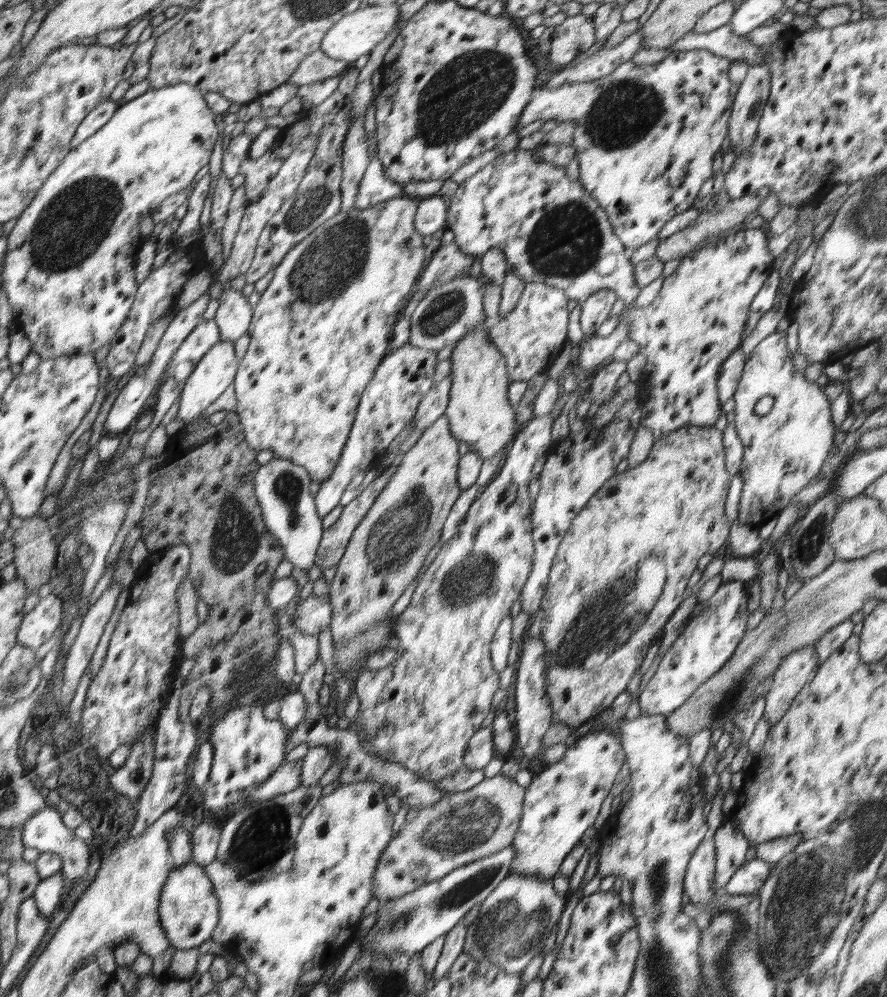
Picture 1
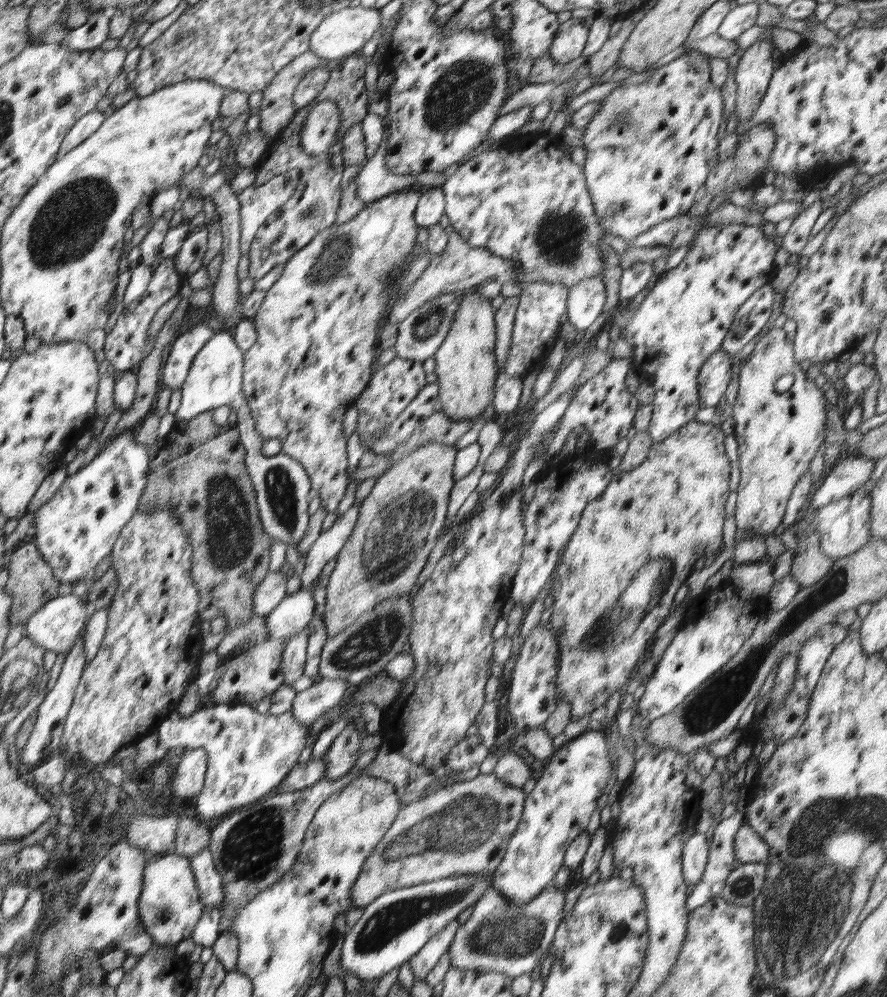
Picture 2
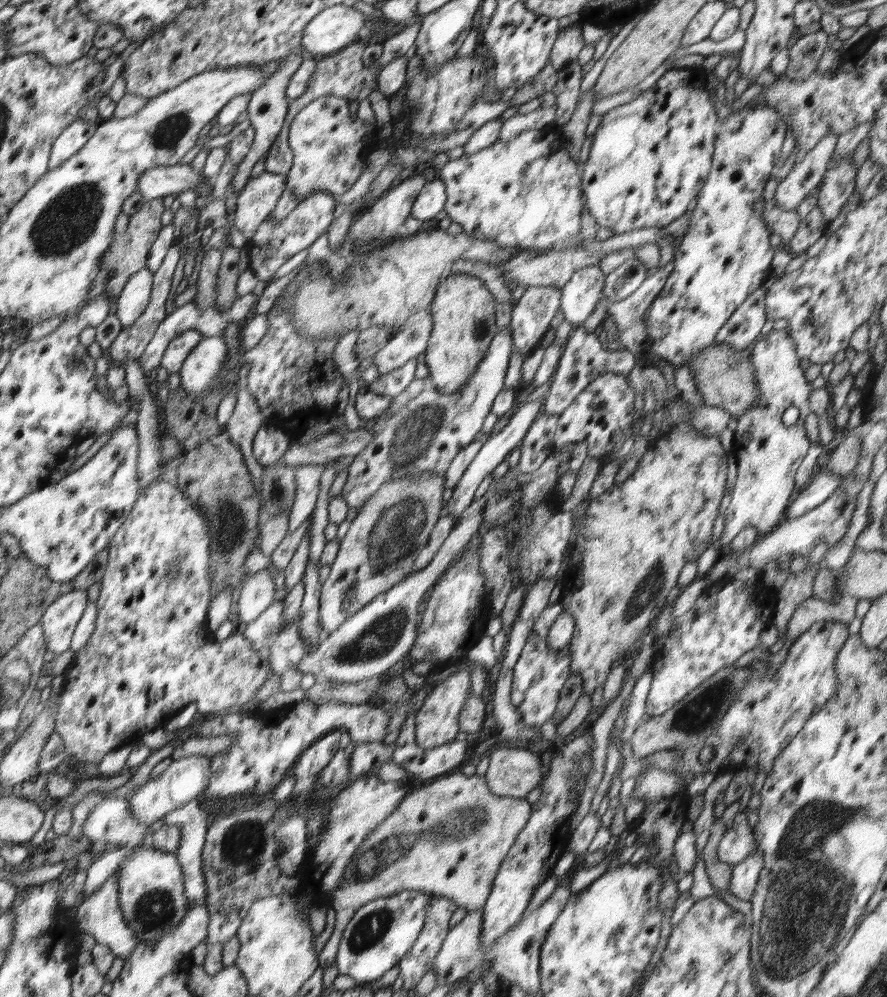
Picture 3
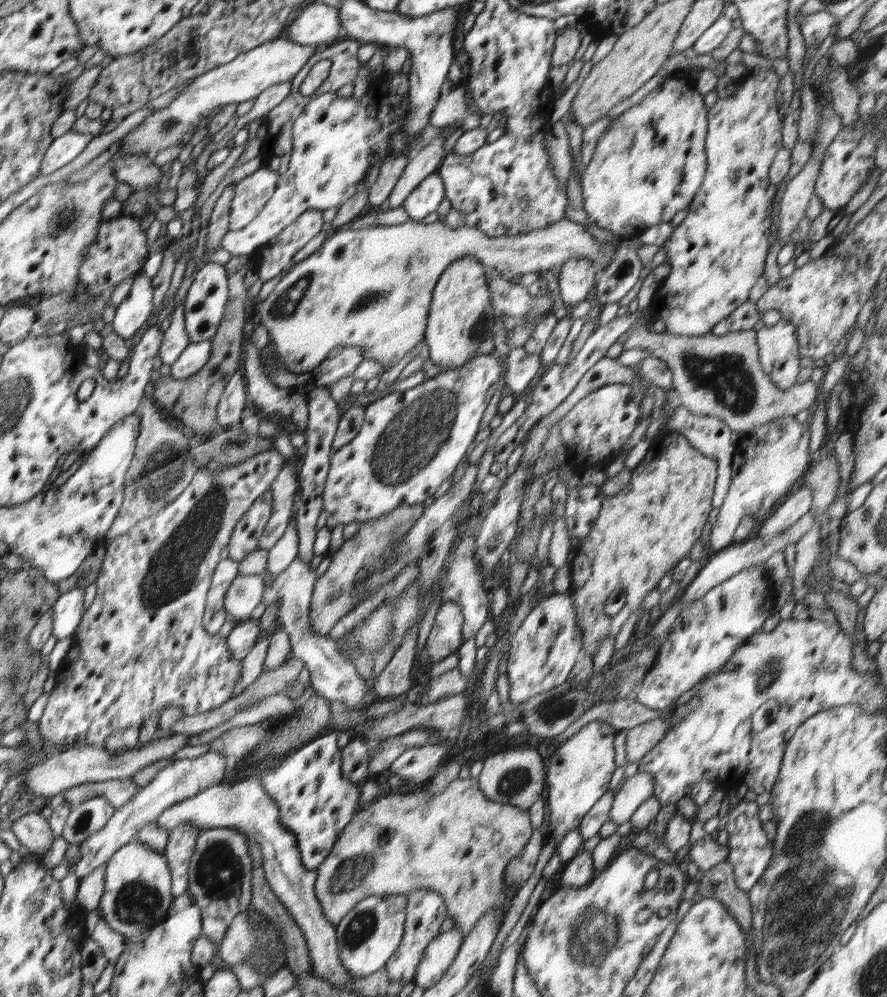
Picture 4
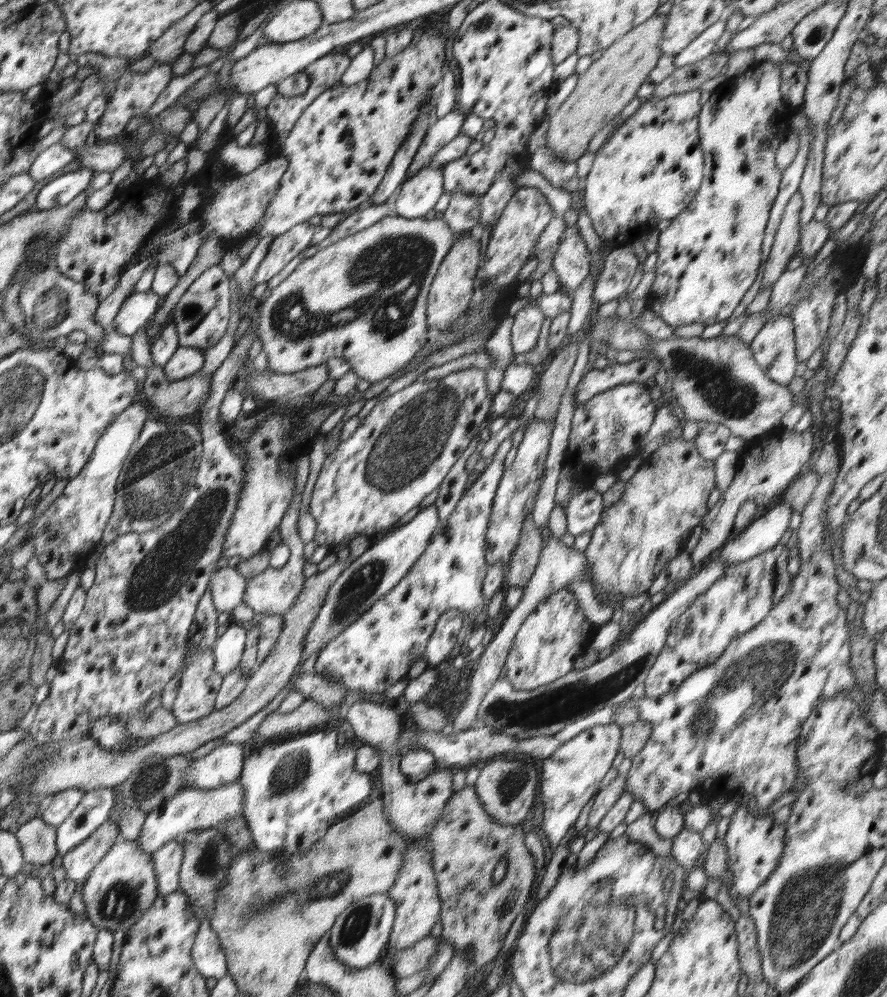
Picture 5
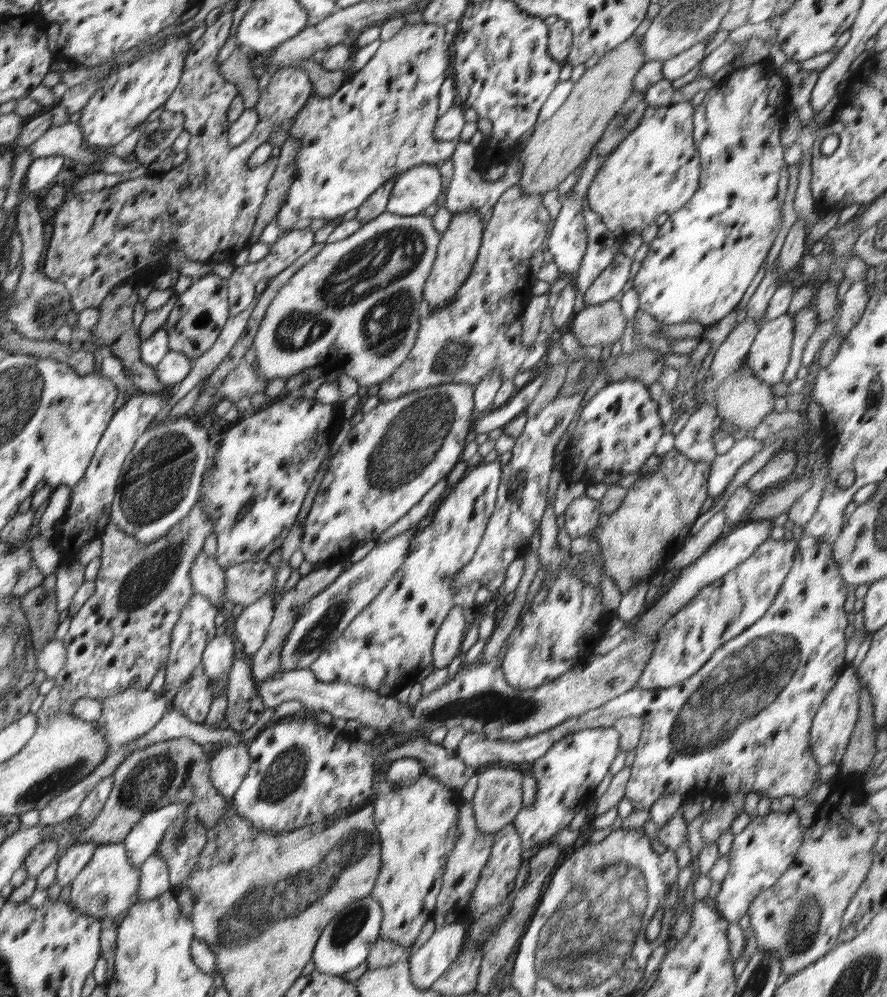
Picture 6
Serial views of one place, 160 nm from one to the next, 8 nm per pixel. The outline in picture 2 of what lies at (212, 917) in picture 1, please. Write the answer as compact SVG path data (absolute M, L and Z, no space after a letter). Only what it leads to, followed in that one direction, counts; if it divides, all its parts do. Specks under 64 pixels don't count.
M166 853L160 858L150 860L144 873L143 892L139 898L139 917L156 945L178 945L189 938L205 907L199 900L188 857Z

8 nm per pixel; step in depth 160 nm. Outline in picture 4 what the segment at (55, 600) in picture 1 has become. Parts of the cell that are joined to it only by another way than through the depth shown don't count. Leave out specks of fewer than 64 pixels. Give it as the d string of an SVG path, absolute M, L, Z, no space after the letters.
M76 587L64 594L53 604L53 631L57 640L72 635L84 614L84 590Z

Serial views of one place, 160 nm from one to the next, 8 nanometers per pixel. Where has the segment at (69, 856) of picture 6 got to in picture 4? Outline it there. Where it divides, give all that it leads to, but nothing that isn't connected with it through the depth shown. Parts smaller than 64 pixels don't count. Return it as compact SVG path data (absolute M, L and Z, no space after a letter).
M207 752L194 760L176 760L173 764L160 770L147 786L137 788L132 800L116 811L98 832L90 834L86 840L80 843L78 858L72 862L75 867L74 874L78 880L88 876L99 865L108 862L121 846L133 841L140 827L154 822L164 810L168 810L170 806L175 806L188 798L193 798L206 788L218 785L226 775L225 770L226 758L222 758L222 754L218 754L218 752Z

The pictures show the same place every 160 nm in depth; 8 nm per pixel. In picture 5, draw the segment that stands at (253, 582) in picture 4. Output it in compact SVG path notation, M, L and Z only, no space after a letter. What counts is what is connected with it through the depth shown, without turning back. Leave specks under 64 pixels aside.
M234 564L213 570L207 588L214 608L221 612L231 612L242 604L247 578L240 574Z

